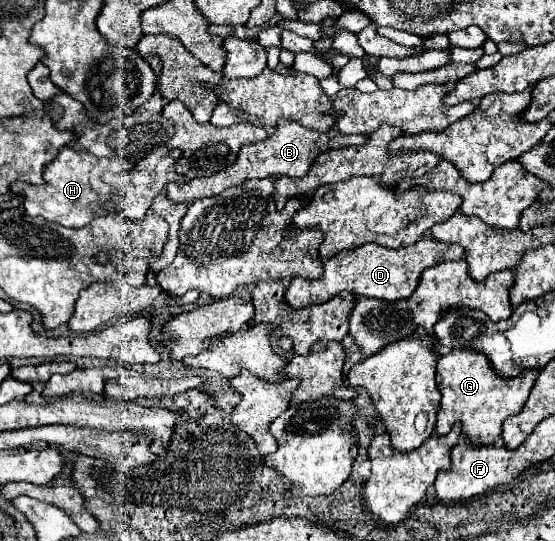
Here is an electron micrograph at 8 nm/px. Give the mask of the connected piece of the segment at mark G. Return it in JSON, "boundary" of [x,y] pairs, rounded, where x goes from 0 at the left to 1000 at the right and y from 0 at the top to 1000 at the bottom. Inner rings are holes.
{"boundary":[[[841,643],[805,651],[787,669],[787,713],[798,736],[787,762],[784,802],[805,802],[820,780],[831,780],[841,817],[892,821],[903,806],[906,776],[939,762],[968,695],[971,684],[953,684],[928,699],[906,699],[870,651]]]}

